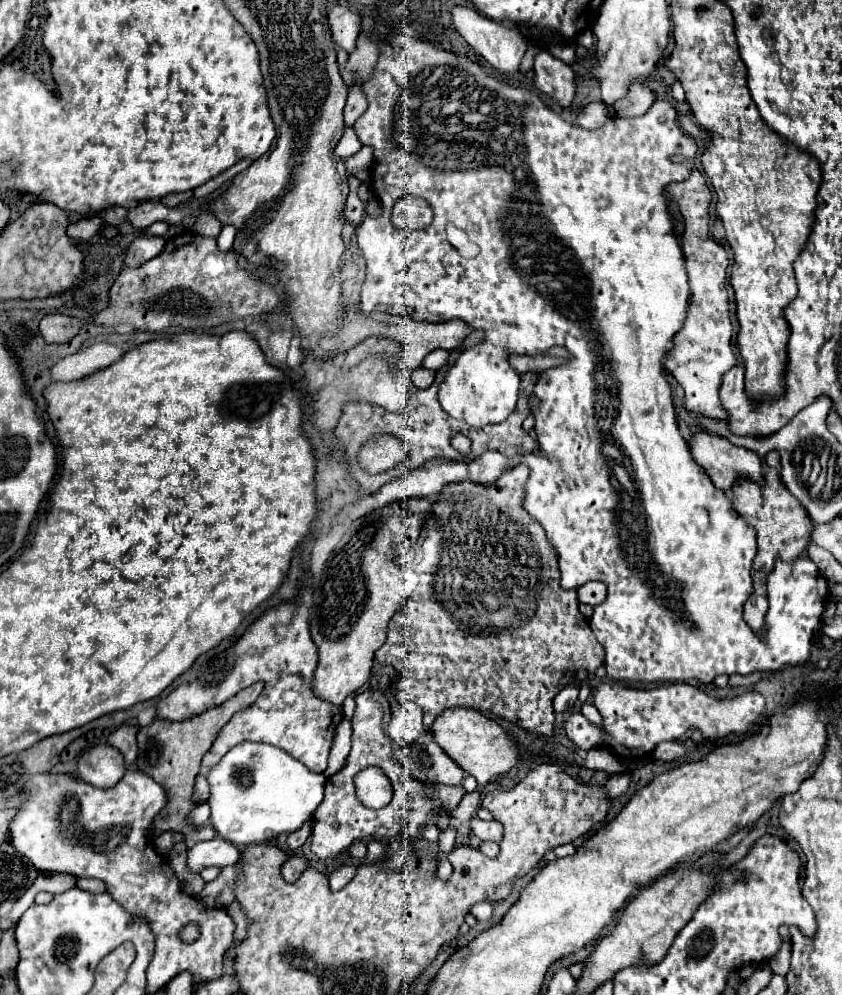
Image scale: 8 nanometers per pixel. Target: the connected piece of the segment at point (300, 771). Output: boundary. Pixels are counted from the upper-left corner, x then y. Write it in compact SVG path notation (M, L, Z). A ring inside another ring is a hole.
M242 742L234 746L208 774L206 780L210 784L210 798L208 804L212 808L212 826L214 830L228 842L244 848L248 844L260 844L270 840L282 832L296 832L304 822L308 822L316 808L324 800L324 774L312 772L302 762L298 762L288 752L262 742Z

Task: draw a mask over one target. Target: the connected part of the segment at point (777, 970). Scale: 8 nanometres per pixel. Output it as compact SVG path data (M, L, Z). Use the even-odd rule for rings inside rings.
M784 940L776 956L770 960L770 968L774 974L786 974L790 968L790 942Z

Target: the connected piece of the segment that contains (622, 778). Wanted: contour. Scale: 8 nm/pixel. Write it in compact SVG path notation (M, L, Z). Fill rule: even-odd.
M614 774L604 786L604 794L606 794L606 798L616 798L616 796L624 794L628 790L628 786L630 786L628 774Z

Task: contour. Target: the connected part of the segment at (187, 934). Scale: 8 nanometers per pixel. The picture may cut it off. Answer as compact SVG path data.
M194 923L188 924L179 932L179 937L185 943L193 942L199 937L199 935L200 935L199 927Z

